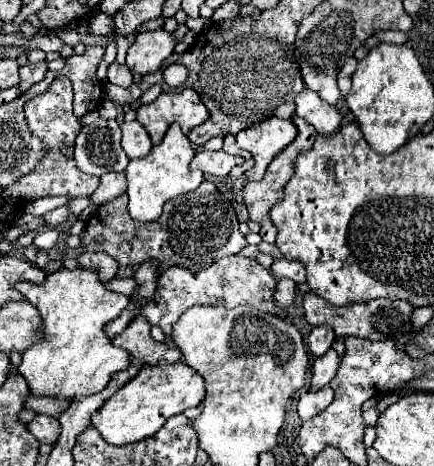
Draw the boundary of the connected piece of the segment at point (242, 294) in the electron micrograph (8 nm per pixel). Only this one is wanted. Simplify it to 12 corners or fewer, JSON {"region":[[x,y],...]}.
{"region":[[224,257],[200,273],[170,267],[142,315],[166,337],[192,305],[276,309],[274,275]]}

